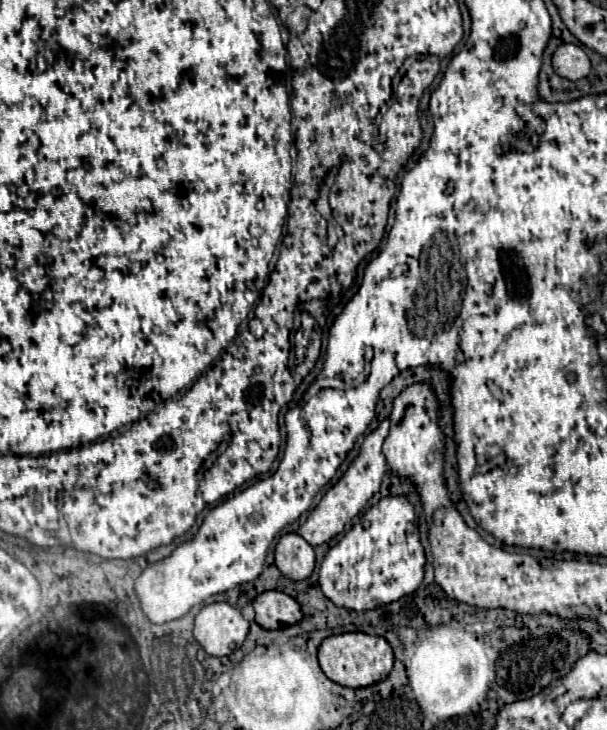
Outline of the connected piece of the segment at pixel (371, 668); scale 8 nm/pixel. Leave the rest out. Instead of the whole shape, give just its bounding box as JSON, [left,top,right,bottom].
[318,632,394,688]

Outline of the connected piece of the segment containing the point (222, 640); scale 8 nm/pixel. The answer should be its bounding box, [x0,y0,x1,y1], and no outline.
[194,602,250,656]

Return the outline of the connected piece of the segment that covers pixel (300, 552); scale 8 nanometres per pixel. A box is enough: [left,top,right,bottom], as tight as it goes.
[274,534,314,580]

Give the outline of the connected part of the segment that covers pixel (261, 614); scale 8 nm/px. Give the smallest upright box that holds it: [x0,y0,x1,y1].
[252,590,302,630]

